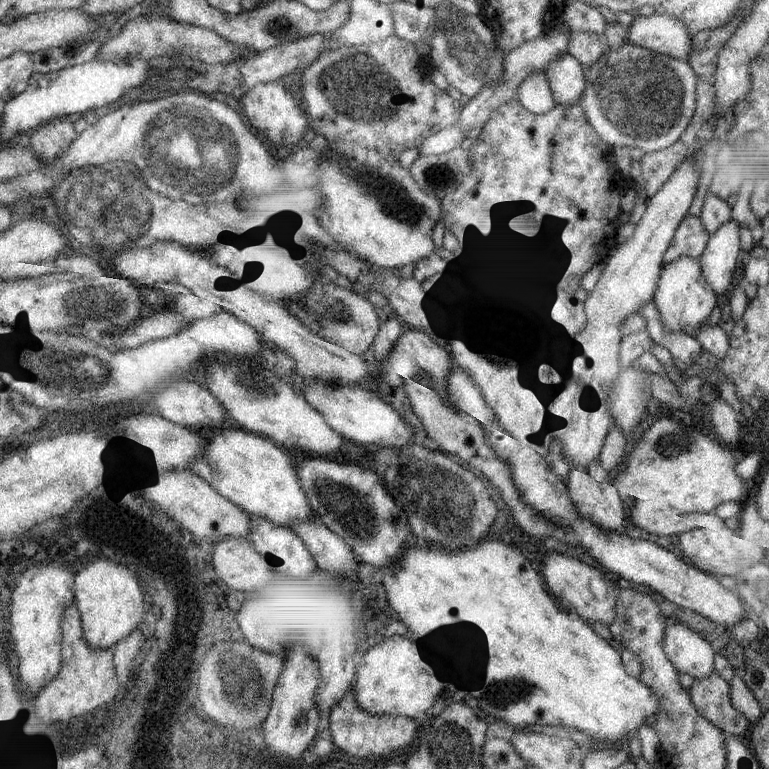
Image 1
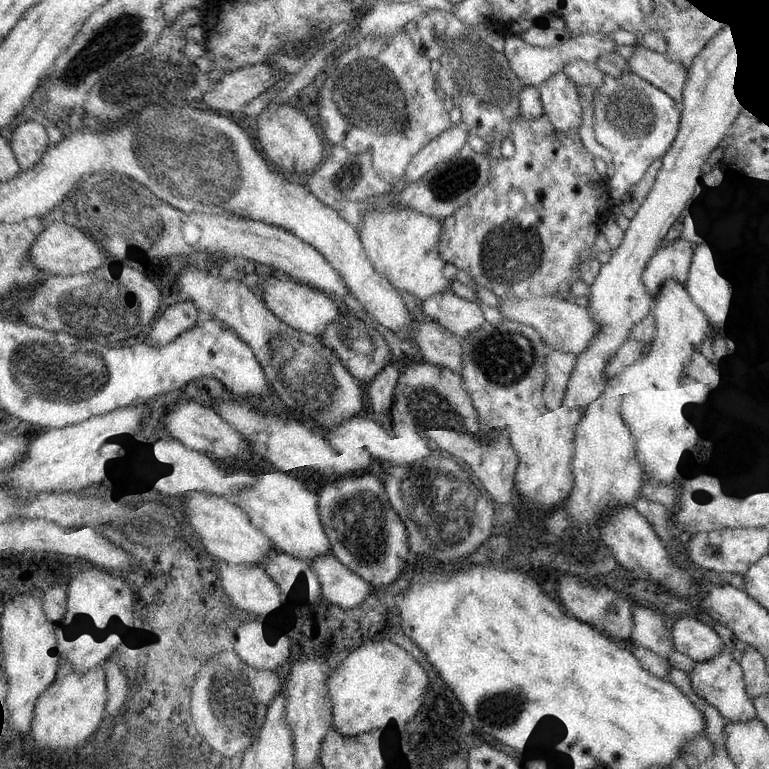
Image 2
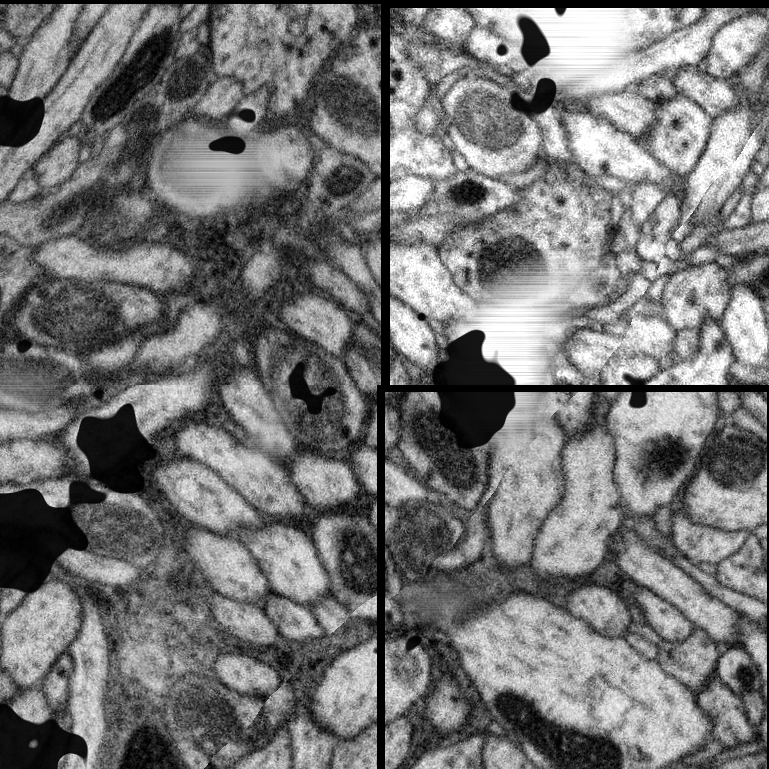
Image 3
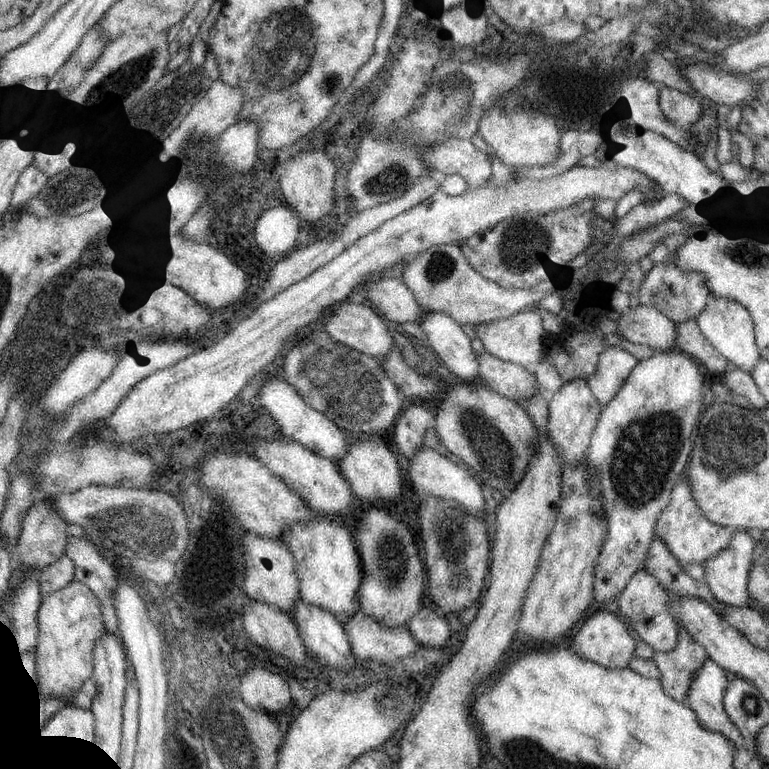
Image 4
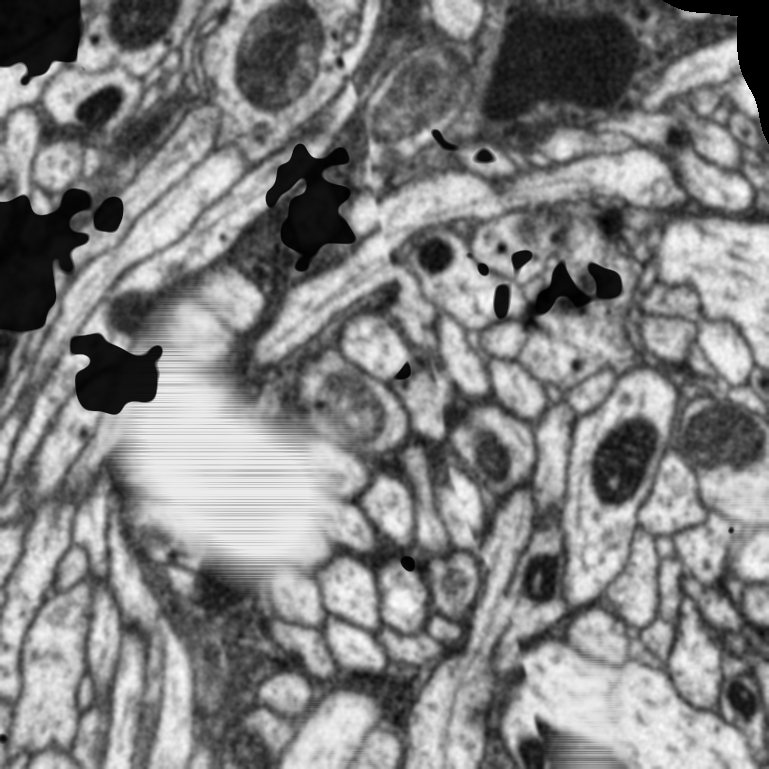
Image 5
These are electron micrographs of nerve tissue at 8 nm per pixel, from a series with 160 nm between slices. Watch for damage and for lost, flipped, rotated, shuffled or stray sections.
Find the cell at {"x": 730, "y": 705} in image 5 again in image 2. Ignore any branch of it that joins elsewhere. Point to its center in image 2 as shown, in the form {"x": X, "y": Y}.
{"x": 755, "y": 672}

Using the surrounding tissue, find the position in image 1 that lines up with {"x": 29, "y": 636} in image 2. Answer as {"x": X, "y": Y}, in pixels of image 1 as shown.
{"x": 33, "y": 643}

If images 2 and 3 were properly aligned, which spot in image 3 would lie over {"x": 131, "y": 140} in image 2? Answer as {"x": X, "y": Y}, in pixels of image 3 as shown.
{"x": 151, "y": 147}

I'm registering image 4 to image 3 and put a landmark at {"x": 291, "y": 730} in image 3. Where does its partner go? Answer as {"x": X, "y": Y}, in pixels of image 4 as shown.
{"x": 276, "y": 758}

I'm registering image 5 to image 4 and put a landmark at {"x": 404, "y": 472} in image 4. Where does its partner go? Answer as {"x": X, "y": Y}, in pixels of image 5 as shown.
{"x": 402, "y": 490}

